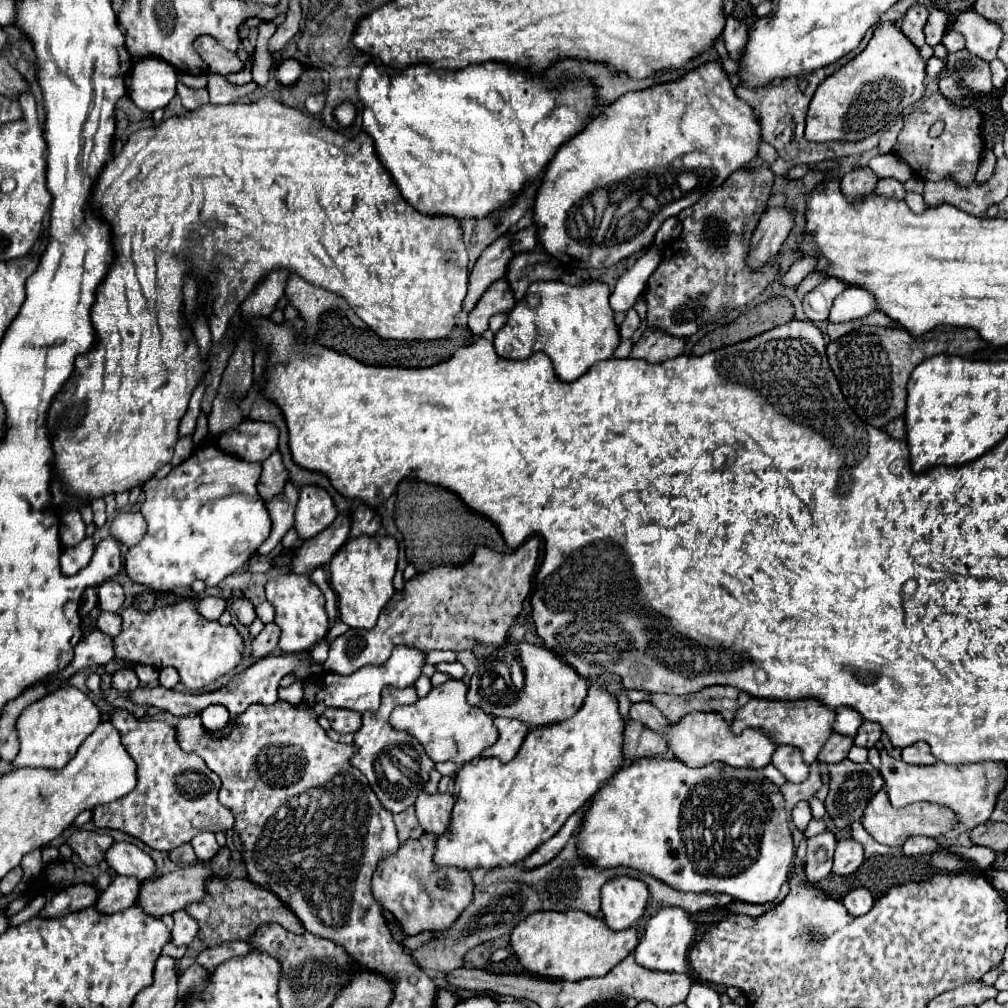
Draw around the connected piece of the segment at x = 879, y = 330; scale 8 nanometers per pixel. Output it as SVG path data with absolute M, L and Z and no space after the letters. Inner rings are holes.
M861 327L861 329L855 329L851 333L847 333L845 337L837 339L837 341L831 341L827 345L827 355L829 355L829 365L841 385L841 391L847 399L847 403L853 407L853 411L869 425L877 427L877 429L883 429L891 419L897 419L905 413L905 387L907 387L907 381L909 381L909 375L911 371L927 357L931 355L939 355L939 353L953 353L957 357L969 357L973 355L975 351L979 351L981 347L985 345L985 341L971 329L959 329L959 341L945 341L945 335L943 335L943 341L937 341L937 339L927 339L927 337L919 337L919 339L913 339L907 331L903 331L901 327Z

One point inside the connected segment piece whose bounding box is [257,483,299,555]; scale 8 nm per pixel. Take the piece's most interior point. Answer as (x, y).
(281, 508)

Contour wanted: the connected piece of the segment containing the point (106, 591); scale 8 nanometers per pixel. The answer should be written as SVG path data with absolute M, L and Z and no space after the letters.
M115 581L99 585L97 597L99 597L99 609L109 611L109 613L117 613L123 607L123 601L125 601L121 585L115 583Z

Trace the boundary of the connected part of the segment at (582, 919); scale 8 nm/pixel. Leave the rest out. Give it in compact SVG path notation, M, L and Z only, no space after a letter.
M539 911L517 923L511 931L511 949L523 969L551 981L581 981L587 977L605 977L623 957L637 947L637 931L611 931L597 919L579 911L551 913Z

